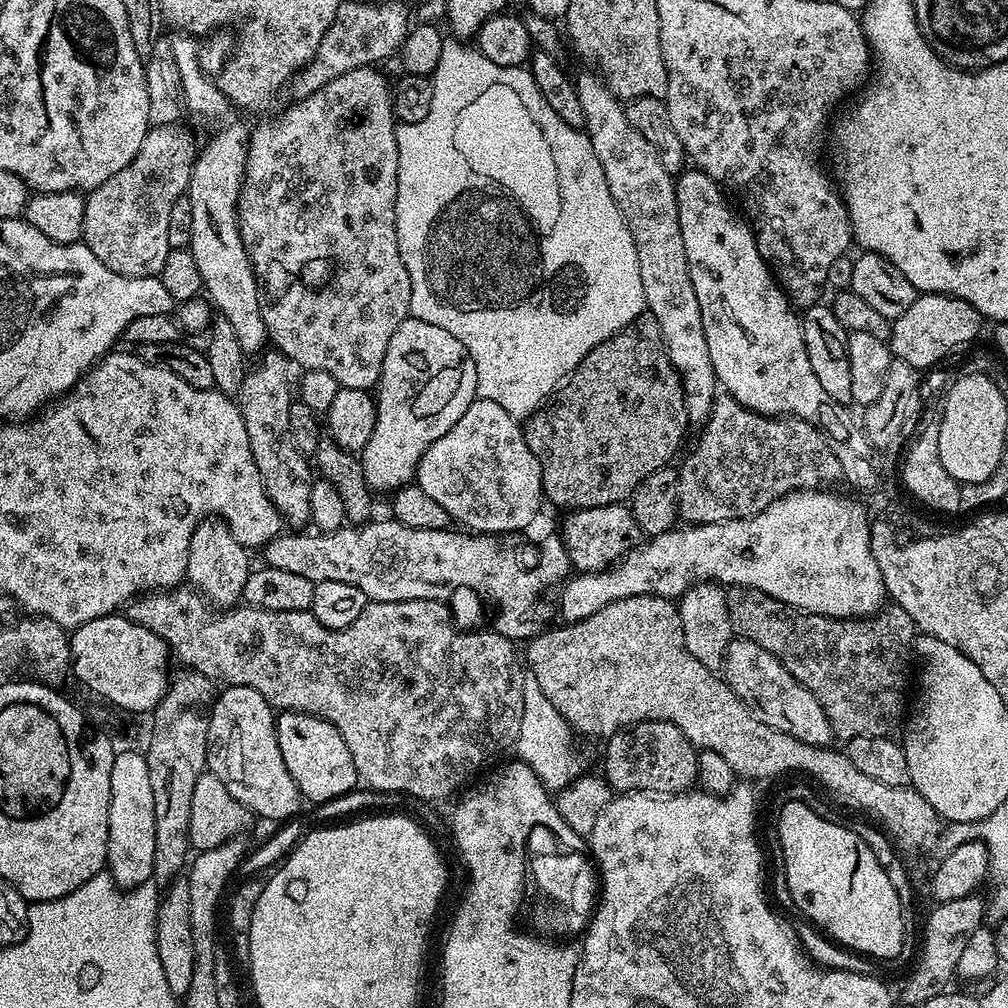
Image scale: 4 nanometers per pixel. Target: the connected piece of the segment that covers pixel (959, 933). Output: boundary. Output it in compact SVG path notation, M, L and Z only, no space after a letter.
M973 894L966 898L954 898L954 902L936 904L933 907L933 912L929 914L928 921L924 924L924 941L920 944L920 961L917 962L916 969L909 974L908 981L905 982L904 989L900 992L901 998L906 1003L919 1006L922 1002L941 995L949 987L947 984L957 979L958 958L962 958L962 950L966 950L966 942L970 942L970 934L974 934L974 930L981 928L986 920L985 901L983 899L980 901L978 897L979 895Z

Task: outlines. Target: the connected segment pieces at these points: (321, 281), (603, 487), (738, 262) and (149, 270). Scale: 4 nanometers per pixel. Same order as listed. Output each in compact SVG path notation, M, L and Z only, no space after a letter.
M376 66L350 70L330 82L326 82L326 86L314 90L314 94L310 94L304 100L295 101L291 105L293 108L286 109L277 120L268 120L265 124L258 125L256 129L253 127L248 138L248 157L244 167L242 190L240 191L240 233L242 234L242 242L248 251L252 268L256 272L256 283L262 293L263 307L261 307L260 313L268 327L269 341L289 361L295 362L297 360L301 364L299 366L301 369L326 370L326 374L331 374L341 388L375 389L376 385L380 383L382 362L386 358L386 346L390 346L390 334L394 334L394 330L398 330L398 326L402 321L409 319L410 316L410 274L406 274L406 266L402 262L402 254L398 250L398 234L396 233L396 199L398 198L398 142L396 141L396 126L398 121L392 110L393 89L390 87L390 80L388 84L387 78L380 71L381 69Z
M641 314L632 324L628 324L618 334L614 334L606 342L594 346L586 358L572 371L572 375L564 381L554 392L554 395L539 407L533 414L527 417L523 425L524 437L540 463L540 473L542 474L542 486L544 487L544 496L552 504L557 504L563 510L575 510L578 508L593 508L594 506L606 506L607 504L619 504L627 501L633 490L635 490L642 481L654 474L654 470L671 465L672 455L676 451L681 451L680 443L684 440L684 431L689 431L688 415L686 414L686 402L684 401L684 391L680 376L674 370L670 358L666 354L666 346L662 338L662 330L654 317Z
M692 166L687 170L681 171L675 177L675 181L676 201L678 202L678 226L682 226L682 242L686 246L686 262L690 266L690 282L694 282L694 294L698 294L698 310L702 310L702 330L706 334L706 346L710 350L710 362L714 362L719 387L727 395L734 397L738 402L742 402L742 406L746 406L755 412L761 412L763 416L796 416L800 420L805 420L817 426L834 423L838 405L833 400L828 399L826 389L818 383L814 369L810 367L810 358L806 358L806 342L802 342L800 316L797 315L792 304L789 303L784 289L777 284L775 275L762 258L762 254L758 254L756 238L752 234L751 227L746 223L745 217L738 214L735 207L732 209L728 205L729 197L726 195L725 189L721 188L719 184L715 184L699 168Z
M179 123L162 124L149 127L146 138L138 150L138 154L114 178L106 178L102 186L91 189L87 193L84 205L84 235L82 242L92 251L94 258L102 262L110 270L123 276L159 276L162 262L166 262L166 254L170 251L166 234L170 227L170 210L178 198L185 195L190 182L192 167L196 161L198 140Z

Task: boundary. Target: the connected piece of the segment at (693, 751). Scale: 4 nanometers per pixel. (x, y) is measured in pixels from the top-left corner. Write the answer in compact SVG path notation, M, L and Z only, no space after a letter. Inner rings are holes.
M643 720L607 737L602 775L617 793L675 794L697 783L698 750L678 726L661 720Z

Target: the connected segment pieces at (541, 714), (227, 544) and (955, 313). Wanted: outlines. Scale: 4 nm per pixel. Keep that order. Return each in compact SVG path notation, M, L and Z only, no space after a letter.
M525 679L522 686L522 727L518 729L518 738L514 745L519 759L534 770L534 774L549 793L559 794L566 785L574 783L576 777L585 771L580 756L576 753L576 740L571 724L558 714L554 702L542 694L542 686L534 679Z
M205 518L200 521L190 538L187 583L207 597L217 609L239 605L250 571L248 556L249 549L234 539L231 528L223 520Z
M930 292L917 295L916 301L896 320L892 321L892 334L890 337L890 347L895 359L902 362L910 362L917 370L932 370L937 367L939 360L944 360L955 348L960 348L963 344L968 344L980 332L982 317L974 306L967 304L965 300L959 300L953 296L942 296L939 292Z

